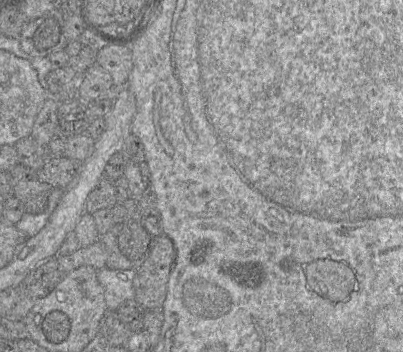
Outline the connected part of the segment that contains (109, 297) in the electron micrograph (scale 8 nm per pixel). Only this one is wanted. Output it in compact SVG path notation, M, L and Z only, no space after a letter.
M108 267L98 270L107 310L116 311L122 303L134 299L135 274L136 270L114 270Z

